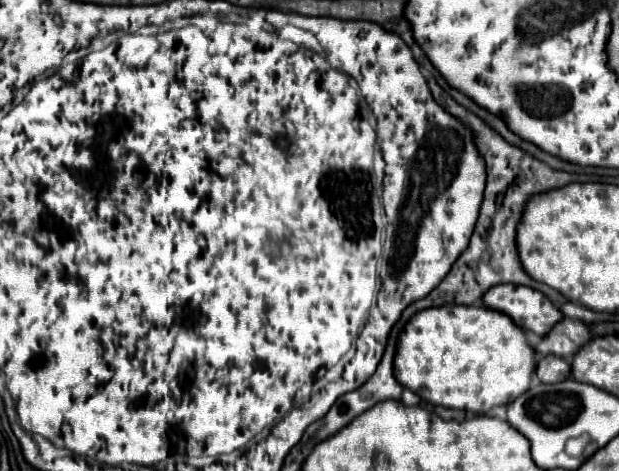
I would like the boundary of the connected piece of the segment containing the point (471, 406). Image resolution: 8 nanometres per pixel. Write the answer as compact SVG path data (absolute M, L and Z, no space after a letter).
M441 305L441 307L431 307L431 309L425 309L421 313L417 313L409 323L407 327L403 329L403 333L399 335L399 343L397 343L397 355L395 355L395 377L403 383L403 387L419 393L419 397L423 397L427 403L433 403L433 405L443 405L443 407L453 407L453 409L465 409L465 411L471 411L471 413L479 413L485 405L485 413L492 409L491 414L495 417L500 417L506 420L507 409L505 406L497 407L497 405L509 405L513 403L513 399L521 397L529 385L531 385L531 377L535 373L535 351L531 347L531 343L527 341L527 335L521 327L517 327L509 315L505 313L499 313L495 309L487 309L485 305Z

